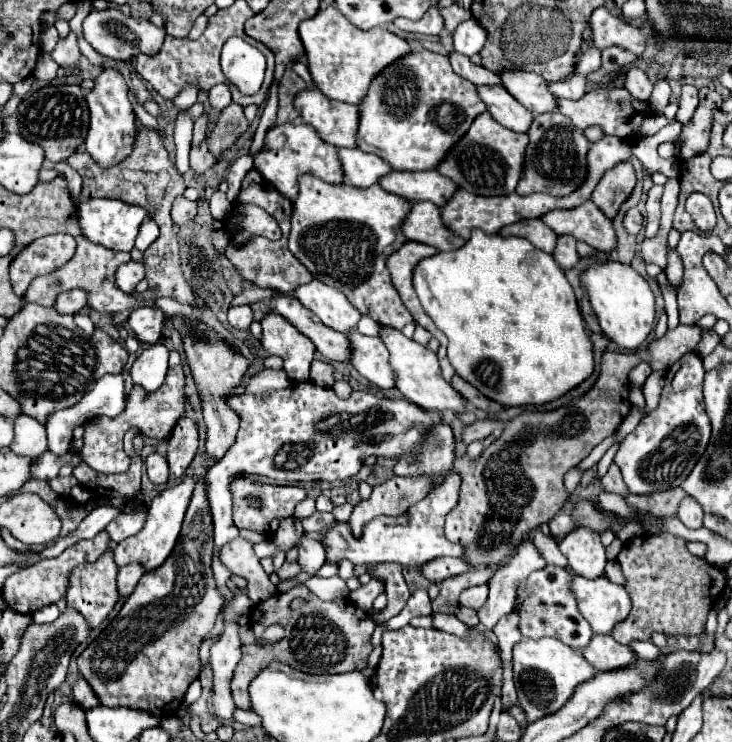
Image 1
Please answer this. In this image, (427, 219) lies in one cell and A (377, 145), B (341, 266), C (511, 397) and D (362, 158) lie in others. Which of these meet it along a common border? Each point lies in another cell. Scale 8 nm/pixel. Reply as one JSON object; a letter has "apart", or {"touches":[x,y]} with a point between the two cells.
{"A":"apart","B":{"touches":[404,221]},"C":{"touches":[454,249]},"D":"apart"}

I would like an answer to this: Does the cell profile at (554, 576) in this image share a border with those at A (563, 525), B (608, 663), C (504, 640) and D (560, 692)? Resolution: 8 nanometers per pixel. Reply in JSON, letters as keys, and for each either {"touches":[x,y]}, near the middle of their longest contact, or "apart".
{"A":"apart","B":{"touches":[589,642]},"C":{"touches":[518,623]},"D":{"touches":[554,638]}}

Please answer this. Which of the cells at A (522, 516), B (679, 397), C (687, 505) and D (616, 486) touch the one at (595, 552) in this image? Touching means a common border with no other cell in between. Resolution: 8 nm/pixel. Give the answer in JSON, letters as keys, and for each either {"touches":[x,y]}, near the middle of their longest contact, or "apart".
{"A":"apart","B":"apart","C":"apart","D":"apart"}

